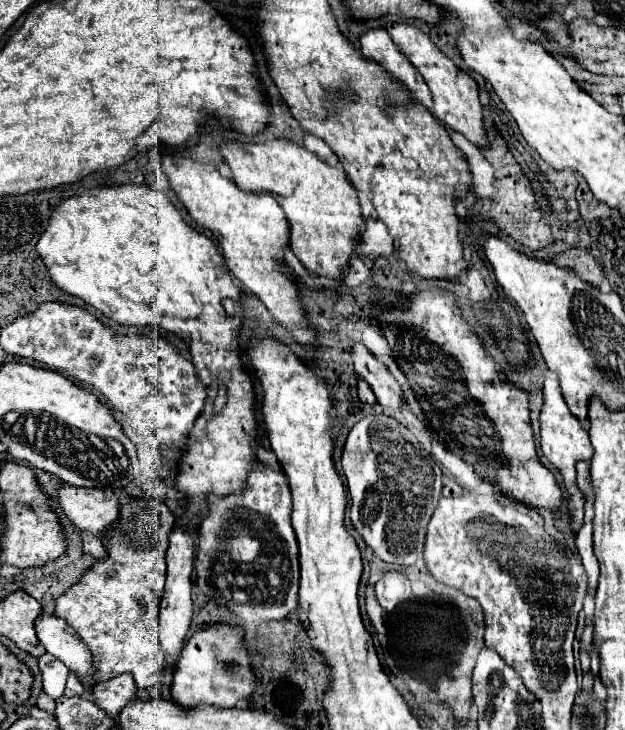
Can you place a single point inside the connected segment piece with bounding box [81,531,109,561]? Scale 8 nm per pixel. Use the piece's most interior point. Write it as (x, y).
(91, 546)

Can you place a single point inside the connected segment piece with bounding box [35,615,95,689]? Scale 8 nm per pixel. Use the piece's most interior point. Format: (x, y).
(56, 636)

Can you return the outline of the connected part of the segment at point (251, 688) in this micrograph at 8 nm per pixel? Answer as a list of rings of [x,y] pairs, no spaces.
[[[221,619],[205,629],[191,635],[183,653],[179,657],[177,669],[173,673],[173,697],[179,705],[215,705],[215,707],[235,707],[241,699],[249,699],[255,693],[257,679],[251,667],[251,659],[243,645],[245,625],[235,619]]]

